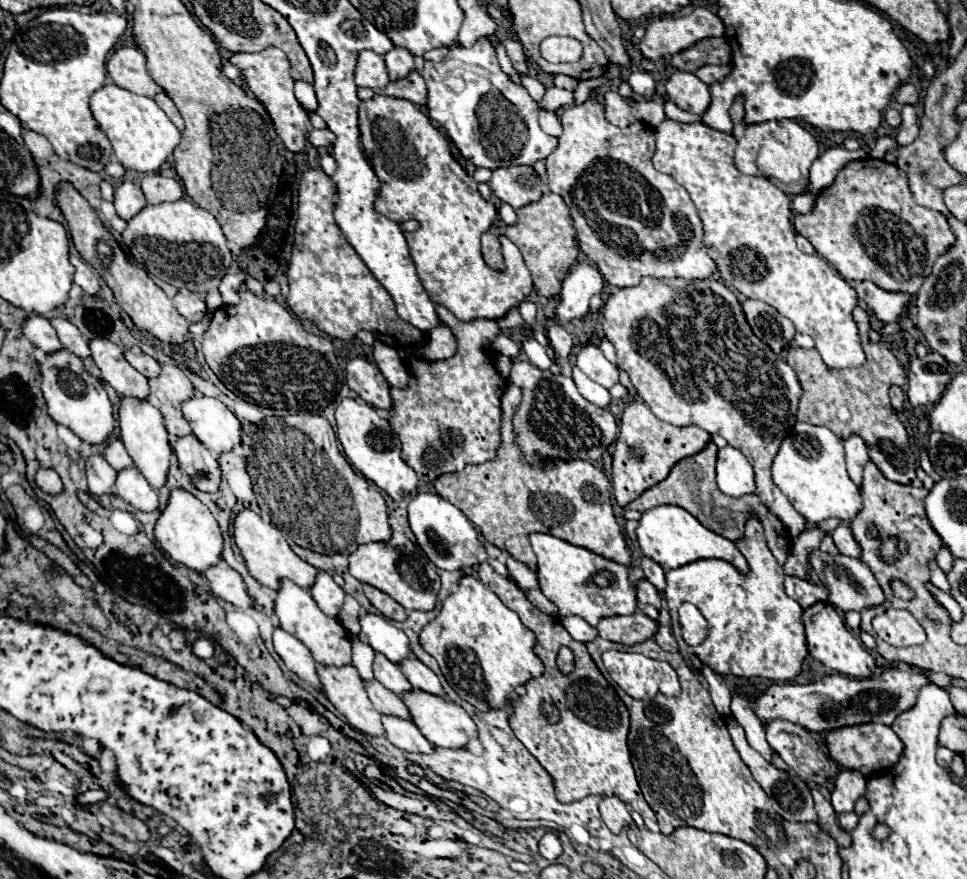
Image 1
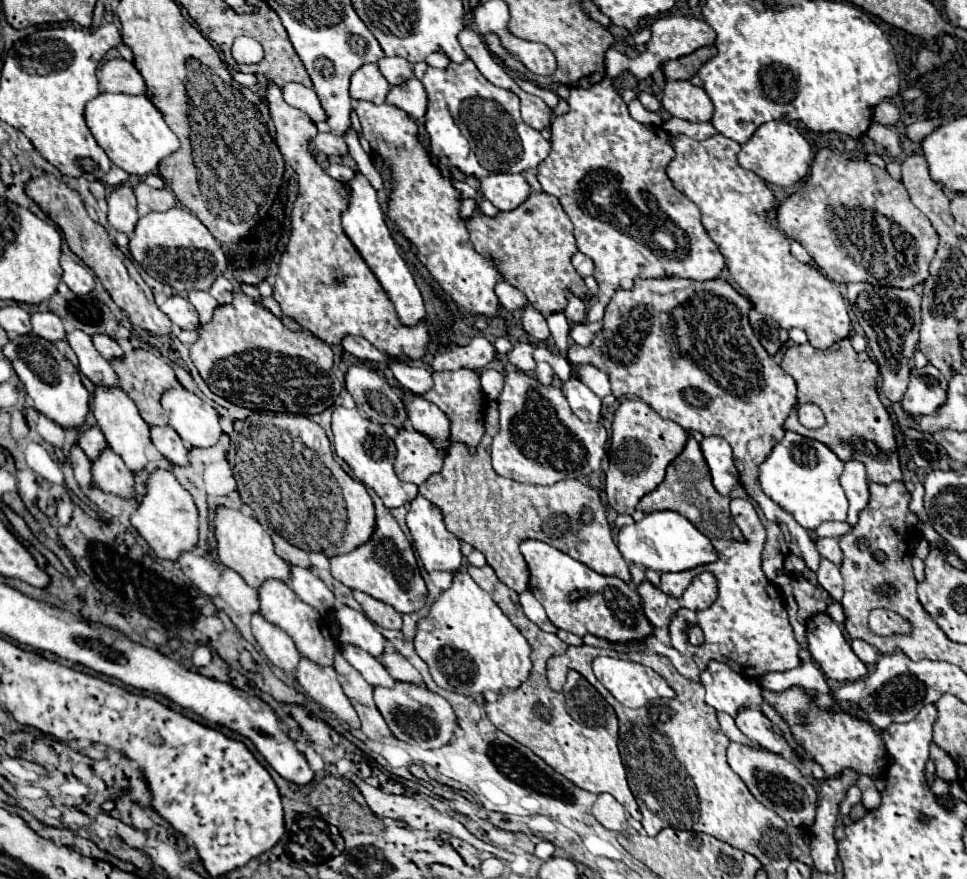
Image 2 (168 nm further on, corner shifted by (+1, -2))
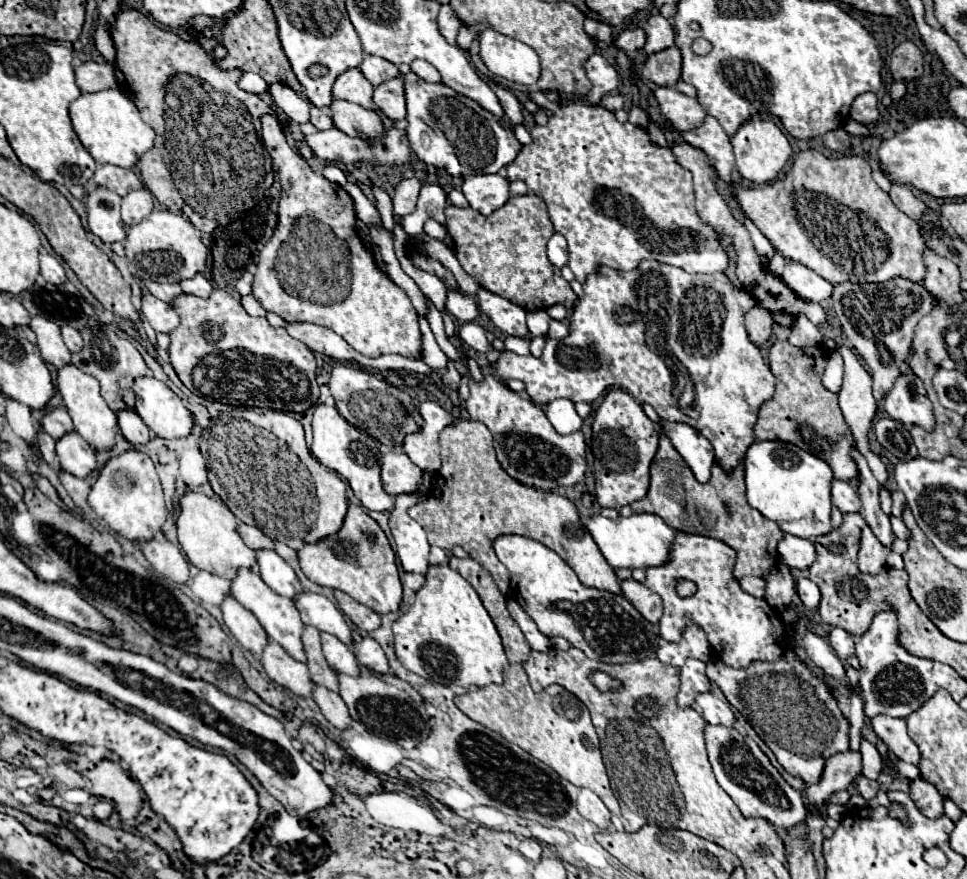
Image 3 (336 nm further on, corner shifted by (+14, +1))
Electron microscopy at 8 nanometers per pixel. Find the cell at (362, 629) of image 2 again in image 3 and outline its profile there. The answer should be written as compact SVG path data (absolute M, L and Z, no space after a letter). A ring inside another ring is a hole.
M302 591L294 595L294 607L298 609L304 625L314 625L318 631L336 635L342 643L352 643L352 631L344 621L342 611L324 595Z

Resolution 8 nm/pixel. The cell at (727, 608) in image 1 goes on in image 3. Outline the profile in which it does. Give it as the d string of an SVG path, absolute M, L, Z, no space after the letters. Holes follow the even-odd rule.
M676 533L668 561L660 567L648 567L644 581L644 585L664 601L664 615L658 623L660 637L666 641L678 641L686 625L698 623L706 631L716 655L730 667L742 669L752 661L776 661L786 649L786 627L780 615L764 599L756 599L740 589L738 581L732 577L734 563L736 551L726 543L704 535ZM678 579L692 581L696 593L680 597L676 593Z

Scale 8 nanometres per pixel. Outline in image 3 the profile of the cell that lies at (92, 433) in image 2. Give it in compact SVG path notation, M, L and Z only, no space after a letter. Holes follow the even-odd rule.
M58 405L58 407L52 407L44 413L42 417L42 429L54 437L54 439L60 439L64 433L68 431L74 431L72 427L72 419L70 415L66 413L66 407L64 405Z

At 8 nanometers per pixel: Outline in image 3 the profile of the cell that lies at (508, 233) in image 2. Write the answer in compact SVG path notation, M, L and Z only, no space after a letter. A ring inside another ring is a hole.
M534 193L516 195L496 209L490 217L480 215L472 207L446 205L444 209L448 231L454 239L454 253L462 269L472 275L480 287L496 293L524 311L548 309L550 305L564 305L568 311L576 303L576 293L570 283L560 275L546 257L546 241L554 233L552 223L546 213L546 203Z

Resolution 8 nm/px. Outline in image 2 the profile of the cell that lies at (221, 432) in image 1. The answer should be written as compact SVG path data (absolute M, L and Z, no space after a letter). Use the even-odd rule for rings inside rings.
M181 386L173 388L163 394L161 404L169 412L169 424L187 446L209 448L221 440L223 430L219 412L193 392Z

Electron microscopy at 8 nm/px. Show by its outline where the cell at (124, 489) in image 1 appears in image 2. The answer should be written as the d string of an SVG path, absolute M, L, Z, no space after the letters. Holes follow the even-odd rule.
M109 448L103 450L103 454L93 462L93 482L103 492L111 492L121 498L137 496L133 474L127 470L125 462Z

